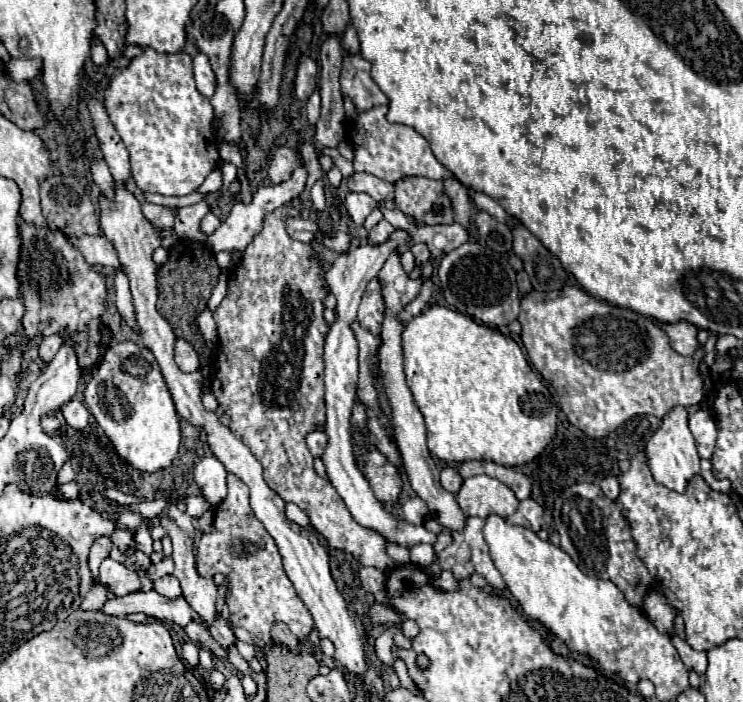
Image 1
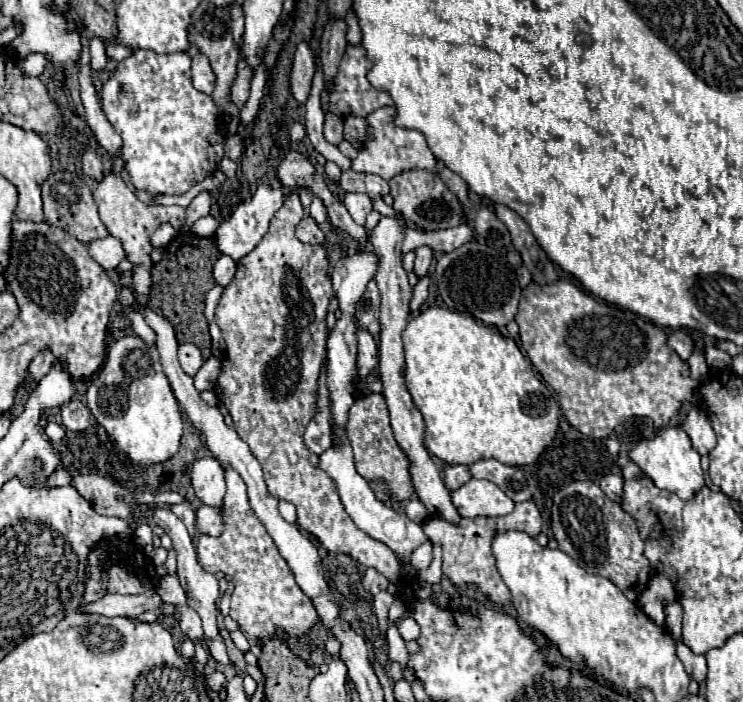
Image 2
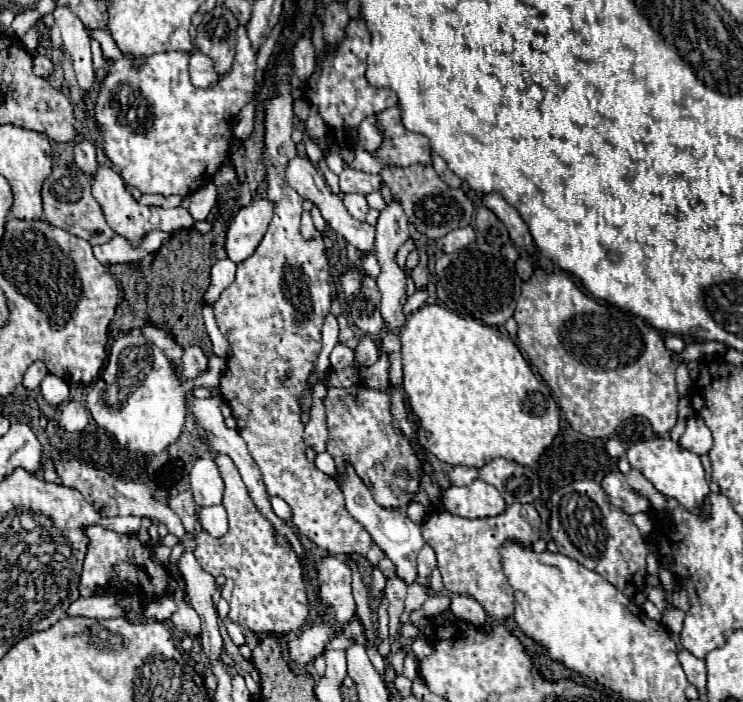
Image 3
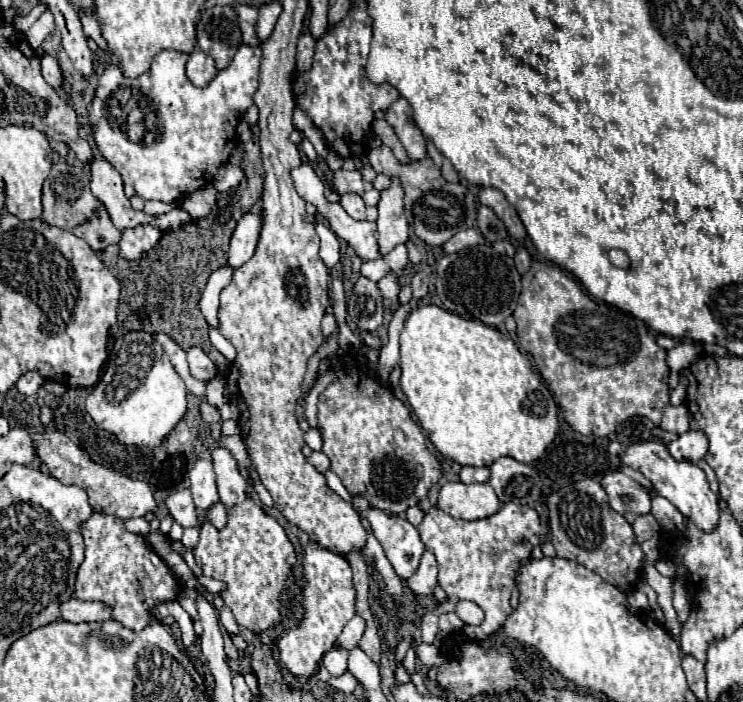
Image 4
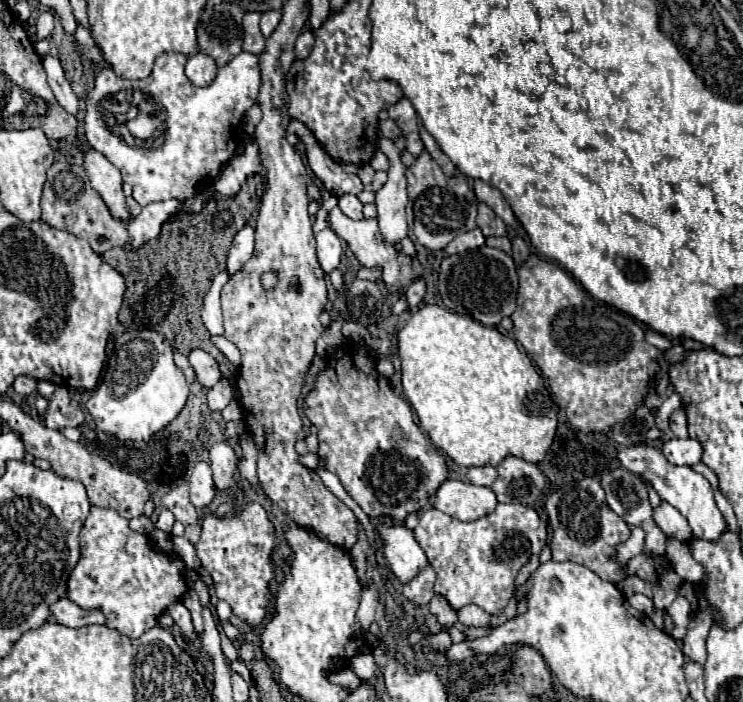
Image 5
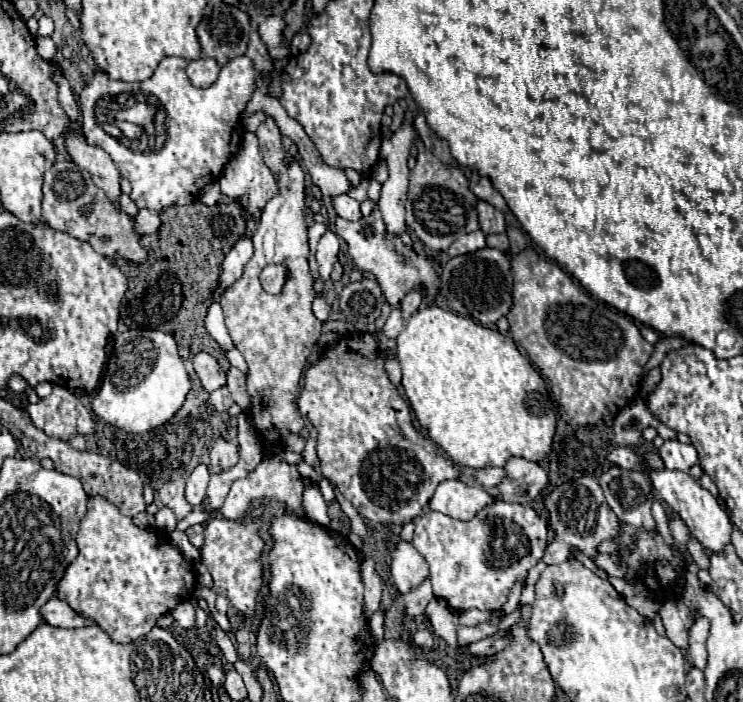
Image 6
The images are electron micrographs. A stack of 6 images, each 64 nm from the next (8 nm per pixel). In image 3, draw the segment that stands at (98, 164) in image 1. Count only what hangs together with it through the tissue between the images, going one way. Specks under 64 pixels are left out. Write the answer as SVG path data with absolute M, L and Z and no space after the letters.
M80 142L74 148L74 158L78 168L84 174L96 174L98 170L98 162L96 162L96 148L90 142Z

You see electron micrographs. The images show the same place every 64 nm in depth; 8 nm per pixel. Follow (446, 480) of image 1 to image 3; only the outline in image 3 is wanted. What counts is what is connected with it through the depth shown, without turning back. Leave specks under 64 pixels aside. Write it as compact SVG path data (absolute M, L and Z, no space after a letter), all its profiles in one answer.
M454 466L450 470L448 478L450 478L450 484L454 484L454 486L468 486L468 484L472 484L472 480L478 478L478 470L470 468L470 466Z

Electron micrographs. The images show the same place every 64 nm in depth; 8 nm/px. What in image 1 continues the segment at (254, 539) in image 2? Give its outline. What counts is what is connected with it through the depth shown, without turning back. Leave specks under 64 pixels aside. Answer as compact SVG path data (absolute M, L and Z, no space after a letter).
M234 474L228 476L228 496L218 504L218 508L214 510L214 530L208 534L202 534L200 542L198 542L198 552L196 552L196 570L200 576L204 578L212 578L214 574L224 574L230 588L232 588L232 598L228 598L228 610L230 610L230 624L240 626L244 630L250 632L250 636L254 638L256 646L270 646L270 628L274 622L284 622L290 626L292 634L300 640L300 644L306 644L314 622L310 612L306 612L306 606L302 604L302 600L298 598L298 594L294 592L294 586L290 584L288 576L284 574L282 568L282 556L276 548L274 538L266 532L266 528L262 526L262 522L254 516L250 502L248 502L248 486L242 484L242 480L238 480Z

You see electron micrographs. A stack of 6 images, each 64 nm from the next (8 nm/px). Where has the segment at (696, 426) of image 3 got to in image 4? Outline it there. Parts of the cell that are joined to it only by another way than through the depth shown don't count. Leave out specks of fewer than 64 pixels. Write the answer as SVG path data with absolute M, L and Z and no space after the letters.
M688 430L678 440L670 442L668 448L676 460L682 460L682 456L690 456L690 460L698 462L708 452L708 436L702 430Z

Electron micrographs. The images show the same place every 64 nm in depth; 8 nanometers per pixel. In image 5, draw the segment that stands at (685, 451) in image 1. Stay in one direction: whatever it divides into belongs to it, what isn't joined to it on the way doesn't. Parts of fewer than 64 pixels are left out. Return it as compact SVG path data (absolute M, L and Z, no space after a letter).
M636 444L628 448L620 448L618 460L624 468L638 474L646 482L650 482L654 490L658 492L658 496L676 508L688 520L694 536L704 538L704 540L716 540L726 530L726 520L714 502L714 492L712 492L710 482L702 474L694 472L690 466L670 464L666 456L662 454L662 450L650 444Z

